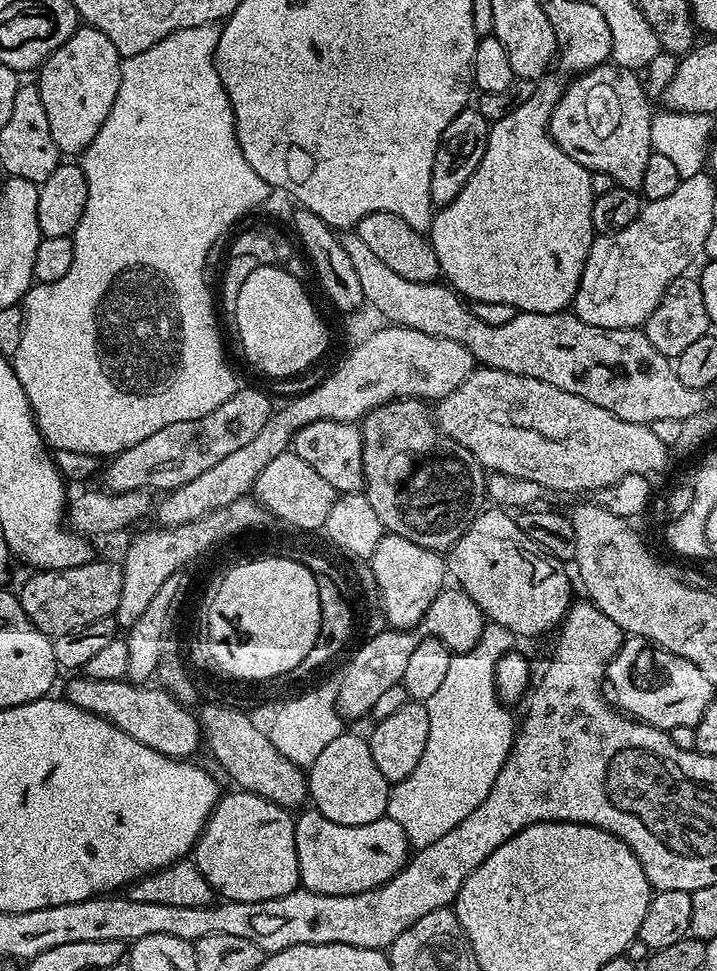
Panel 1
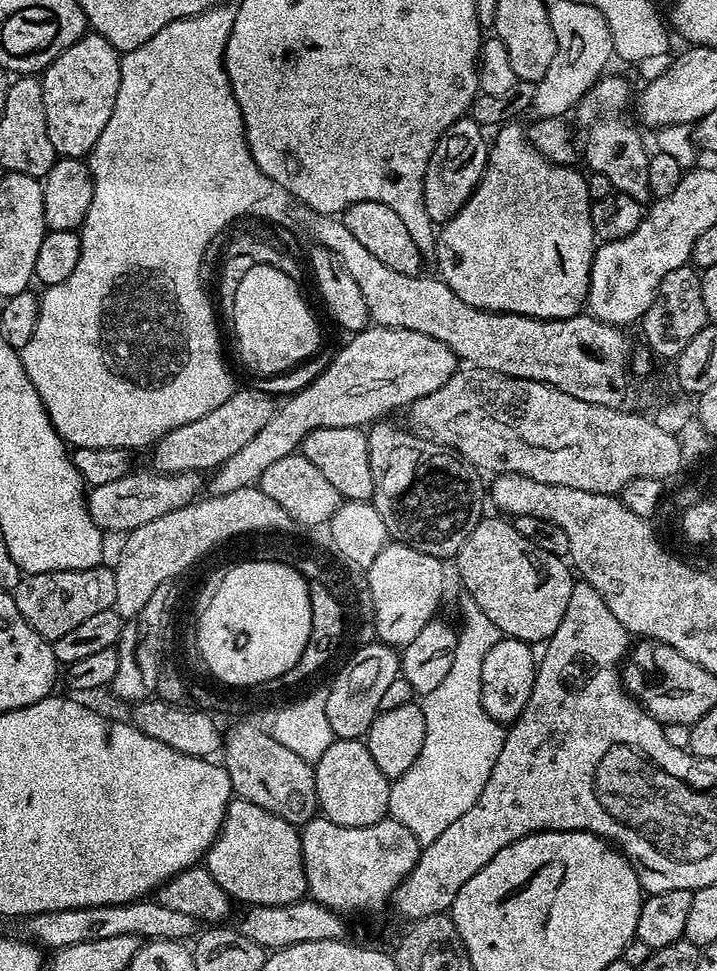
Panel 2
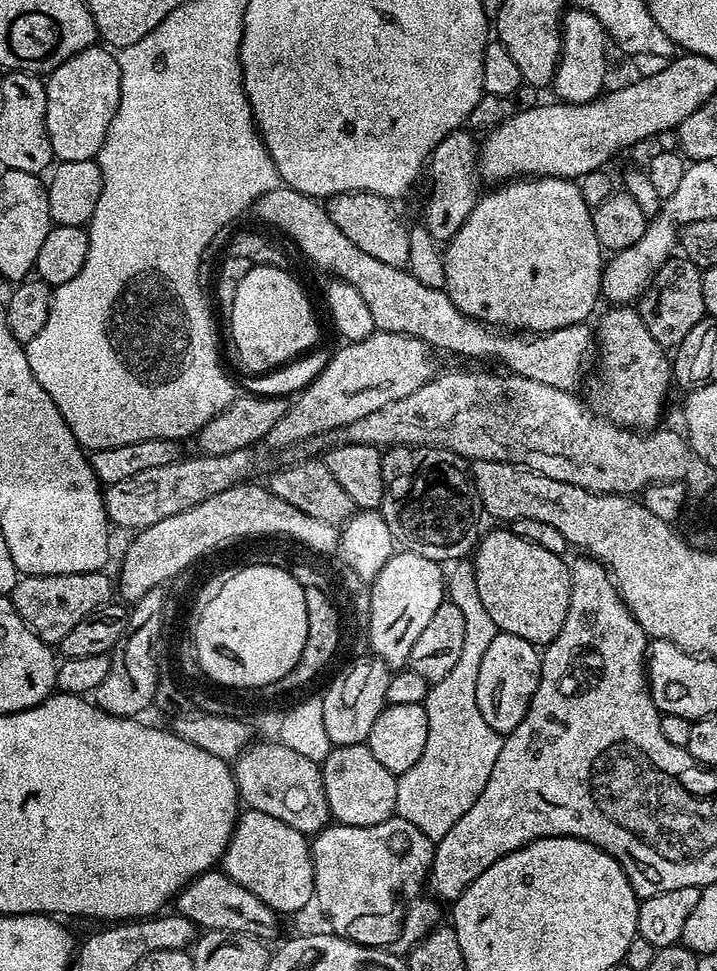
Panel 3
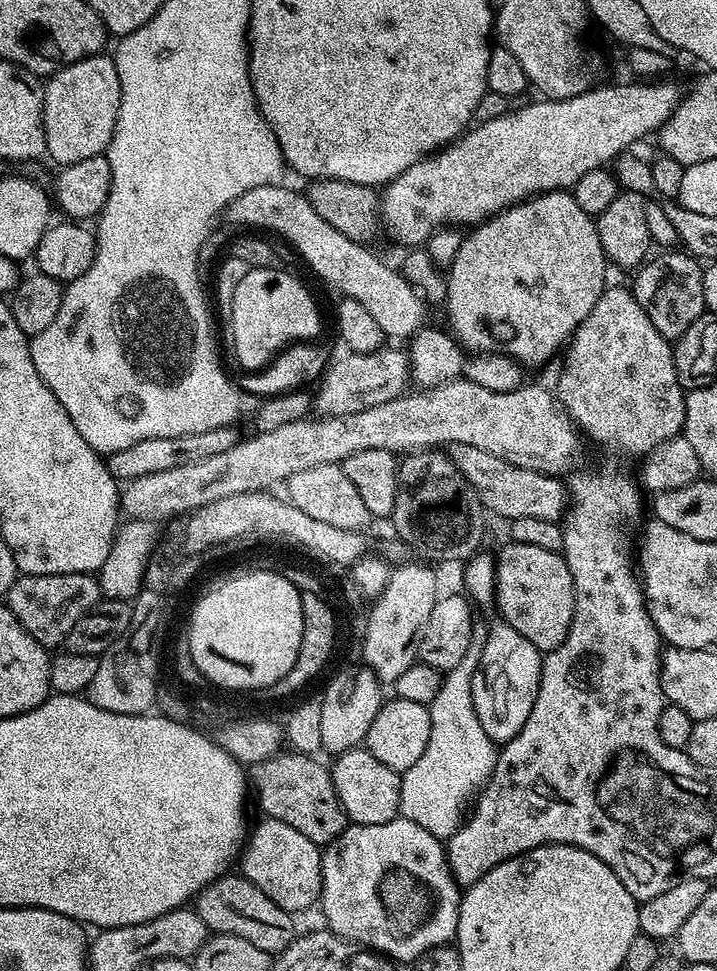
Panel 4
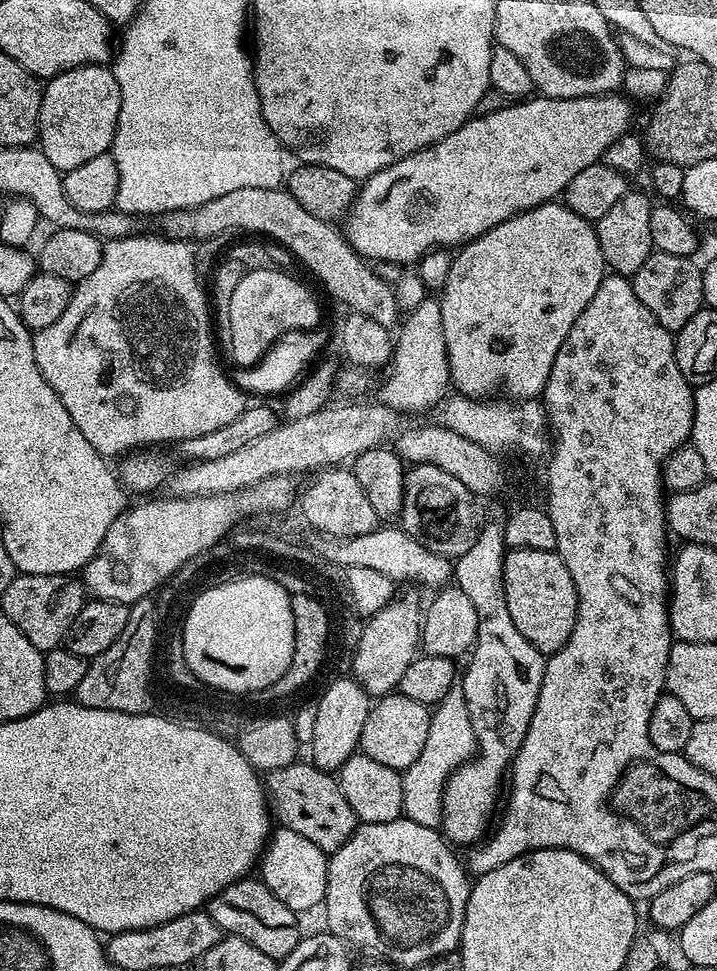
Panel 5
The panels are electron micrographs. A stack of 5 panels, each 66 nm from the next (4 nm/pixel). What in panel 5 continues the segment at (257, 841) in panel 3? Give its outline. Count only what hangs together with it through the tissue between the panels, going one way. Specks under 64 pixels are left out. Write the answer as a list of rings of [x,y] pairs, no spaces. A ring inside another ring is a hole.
[[[277,827],[258,861],[258,876],[278,898],[278,902],[286,902],[290,910],[297,914],[305,914],[311,908],[320,908],[324,903],[326,882],[328,881],[328,857],[314,842],[302,838],[302,834],[294,834],[294,830]]]

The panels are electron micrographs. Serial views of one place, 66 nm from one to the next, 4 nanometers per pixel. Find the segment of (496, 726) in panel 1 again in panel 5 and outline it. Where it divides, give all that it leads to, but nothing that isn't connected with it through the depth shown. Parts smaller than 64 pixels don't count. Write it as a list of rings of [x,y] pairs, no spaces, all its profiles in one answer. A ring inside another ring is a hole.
[[[463,687],[452,688],[446,698],[442,698],[440,703],[431,709],[431,713],[432,721],[426,734],[426,746],[422,746],[422,754],[418,754],[415,762],[402,772],[402,806],[404,816],[418,822],[418,826],[439,829],[444,819],[444,787],[453,770],[476,755],[476,735],[470,722],[470,710],[466,710]]]

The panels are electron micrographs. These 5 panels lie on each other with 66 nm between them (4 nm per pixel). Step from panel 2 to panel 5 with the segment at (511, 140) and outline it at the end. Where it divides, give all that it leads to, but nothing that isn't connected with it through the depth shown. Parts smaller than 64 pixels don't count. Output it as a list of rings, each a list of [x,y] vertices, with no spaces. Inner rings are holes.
[[[563,202],[526,210],[463,245],[453,255],[450,278],[446,278],[446,286],[438,296],[451,387],[459,395],[473,398],[503,393],[509,401],[519,402],[539,397],[550,378],[554,358],[558,358],[558,350],[566,342],[566,334],[570,334],[570,326],[590,306],[590,298],[602,286],[605,275],[595,227]]]

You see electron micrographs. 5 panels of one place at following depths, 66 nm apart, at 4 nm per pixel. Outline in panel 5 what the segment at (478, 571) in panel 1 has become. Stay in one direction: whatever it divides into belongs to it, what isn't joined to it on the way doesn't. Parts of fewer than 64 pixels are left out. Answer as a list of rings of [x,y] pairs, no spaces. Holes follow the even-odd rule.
[[[511,549],[504,558],[504,589],[506,590],[506,607],[510,609],[510,618],[514,626],[526,642],[534,645],[545,657],[553,656],[570,638],[574,630],[574,622],[578,614],[578,594],[574,586],[574,578],[570,578],[570,570],[566,570],[566,562],[555,550],[518,550]]]

